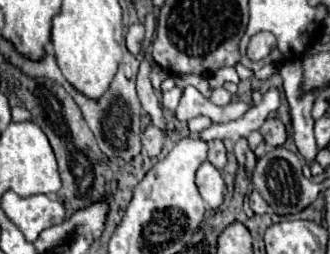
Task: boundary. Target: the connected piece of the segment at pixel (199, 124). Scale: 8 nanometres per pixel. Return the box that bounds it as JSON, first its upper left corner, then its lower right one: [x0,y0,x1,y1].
[188,117,212,137]

